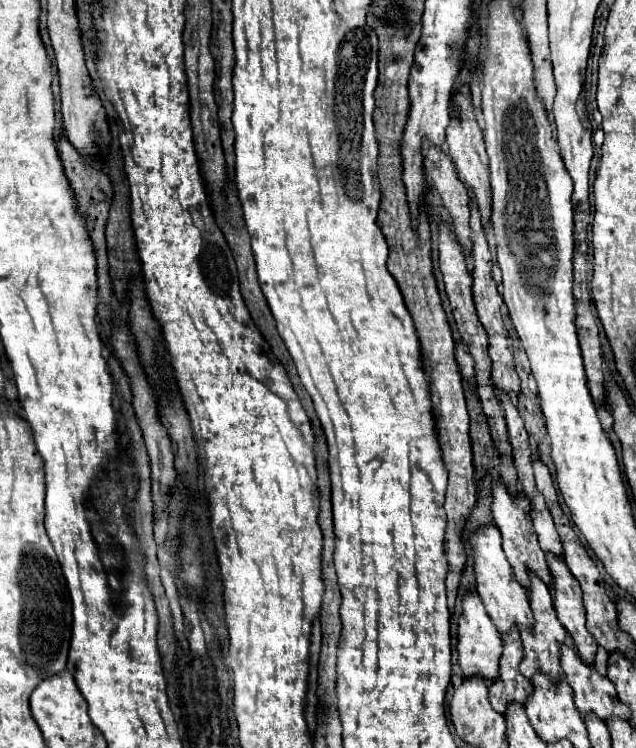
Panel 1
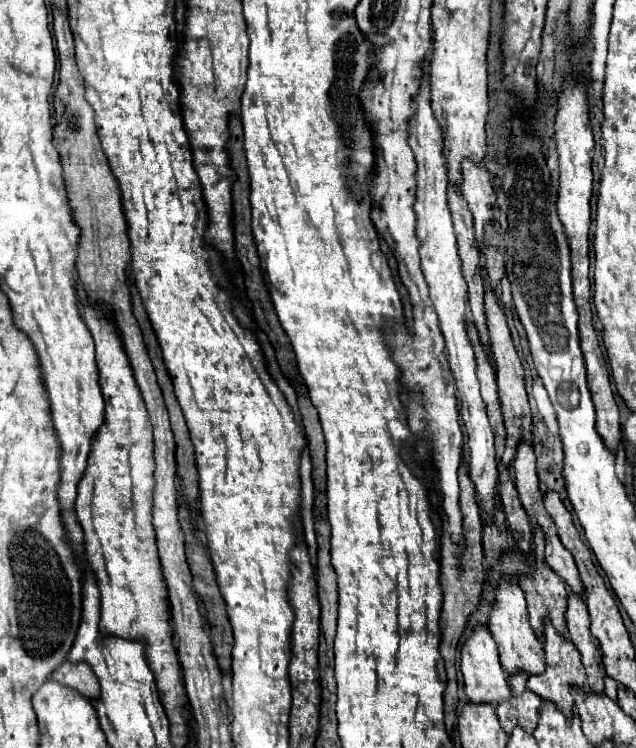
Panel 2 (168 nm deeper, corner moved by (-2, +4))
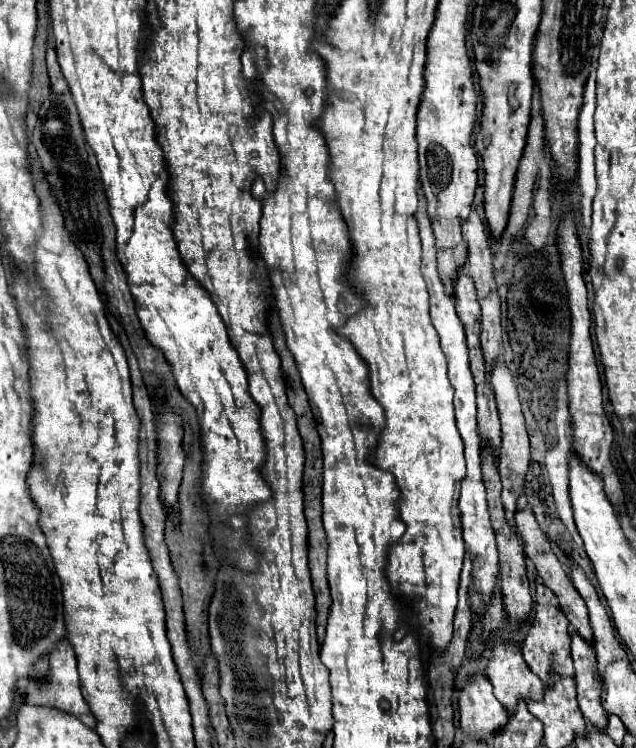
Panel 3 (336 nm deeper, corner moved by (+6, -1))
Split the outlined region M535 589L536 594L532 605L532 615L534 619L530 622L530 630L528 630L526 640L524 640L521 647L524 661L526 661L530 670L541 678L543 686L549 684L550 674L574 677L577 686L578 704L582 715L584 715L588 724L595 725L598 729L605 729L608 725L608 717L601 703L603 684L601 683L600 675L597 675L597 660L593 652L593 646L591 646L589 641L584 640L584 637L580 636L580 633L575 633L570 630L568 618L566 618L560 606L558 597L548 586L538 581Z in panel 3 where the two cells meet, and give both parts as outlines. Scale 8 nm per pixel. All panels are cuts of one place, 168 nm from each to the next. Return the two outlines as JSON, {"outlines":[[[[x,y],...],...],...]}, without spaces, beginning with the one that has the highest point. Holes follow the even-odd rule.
{"outlines":[[[[541,581],[537,582],[535,589],[536,594],[532,605],[534,619],[530,622],[530,630],[526,634],[526,640],[524,640],[521,650],[524,661],[530,670],[541,678],[543,686],[547,686],[550,674],[573,677],[575,673],[571,651],[569,651],[569,633],[571,630],[568,618],[561,608],[556,594]]],[[[570,631],[569,651],[574,668],[574,680],[577,686],[577,699],[580,710],[588,724],[598,729],[605,729],[608,725],[606,710],[601,703],[603,684],[597,675],[597,660],[593,646],[580,633]]]]}

